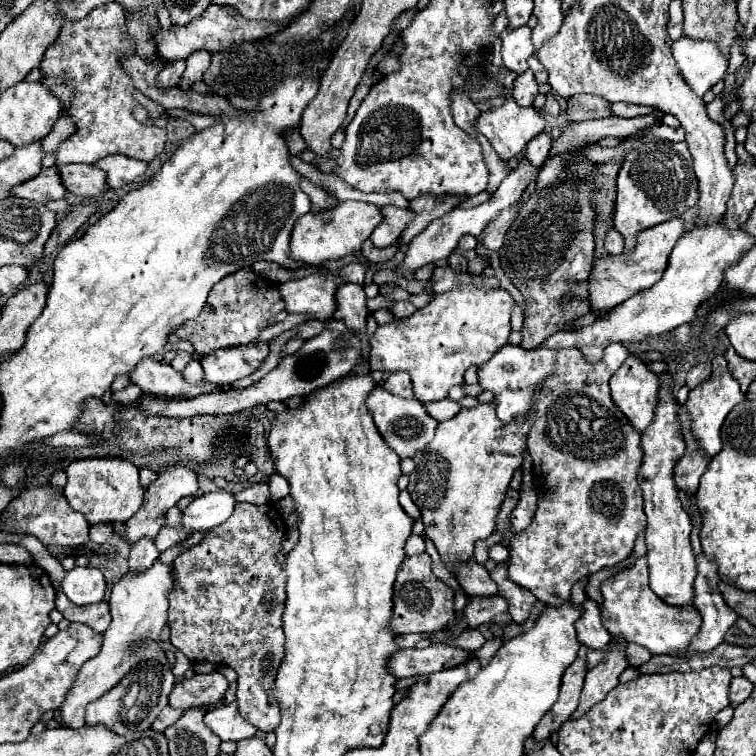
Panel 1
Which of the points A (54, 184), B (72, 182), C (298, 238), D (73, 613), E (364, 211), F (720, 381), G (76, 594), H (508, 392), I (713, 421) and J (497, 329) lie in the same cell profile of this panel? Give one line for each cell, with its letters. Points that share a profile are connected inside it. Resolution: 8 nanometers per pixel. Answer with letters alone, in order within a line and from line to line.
A
B
C E
D
F I
G
H
J

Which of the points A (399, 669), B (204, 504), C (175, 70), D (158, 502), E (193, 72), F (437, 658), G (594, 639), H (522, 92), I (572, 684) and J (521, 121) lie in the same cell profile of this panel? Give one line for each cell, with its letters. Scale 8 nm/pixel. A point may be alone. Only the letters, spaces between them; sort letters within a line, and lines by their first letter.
A F
B
C
D
E
G
H
I
J

